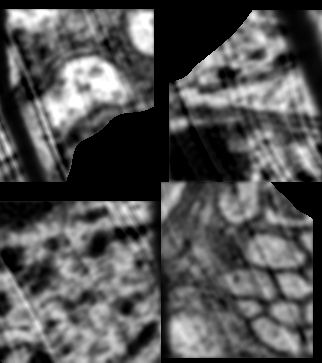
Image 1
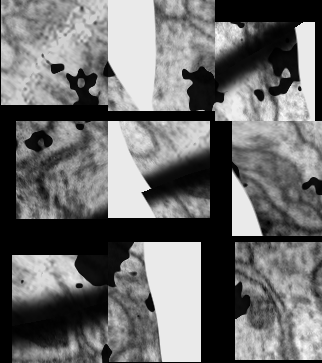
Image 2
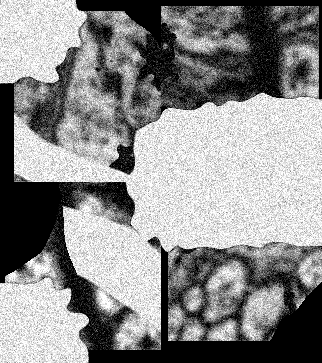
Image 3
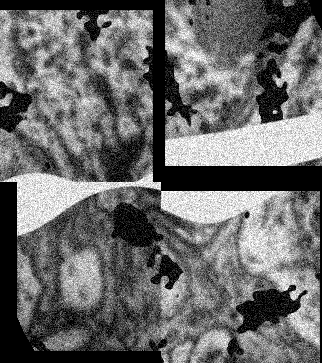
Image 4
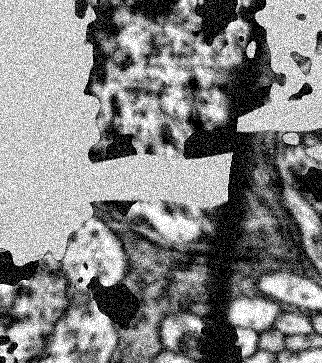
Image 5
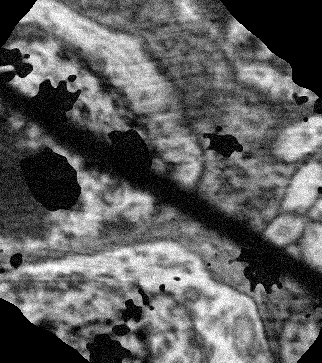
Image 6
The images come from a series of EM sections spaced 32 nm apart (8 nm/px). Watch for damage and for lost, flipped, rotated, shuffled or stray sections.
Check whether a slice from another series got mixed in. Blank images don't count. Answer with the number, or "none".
2

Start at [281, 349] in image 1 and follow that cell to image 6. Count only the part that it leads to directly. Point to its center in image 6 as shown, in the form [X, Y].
[280, 233]

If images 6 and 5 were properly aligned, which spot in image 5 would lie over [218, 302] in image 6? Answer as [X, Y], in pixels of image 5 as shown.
[90, 322]

